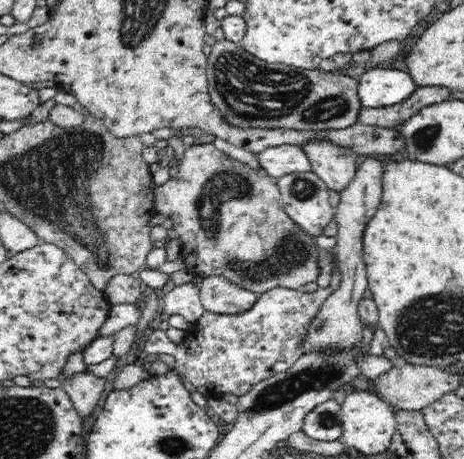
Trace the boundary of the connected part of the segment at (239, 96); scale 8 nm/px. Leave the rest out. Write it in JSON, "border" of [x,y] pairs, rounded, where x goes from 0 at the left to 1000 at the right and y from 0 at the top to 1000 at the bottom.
{"border":[[[489,85],[463,92],[448,120],[444,150],[448,196],[455,222],[481,264],[502,277],[532,281],[638,281],[683,285],[698,281],[744,281],[769,268],[774,240],[782,237],[772,209],[772,170],[724,157],[703,157],[683,150],[649,150],[610,137],[582,144],[575,135],[541,120],[517,102],[515,92],[502,94]]]}

